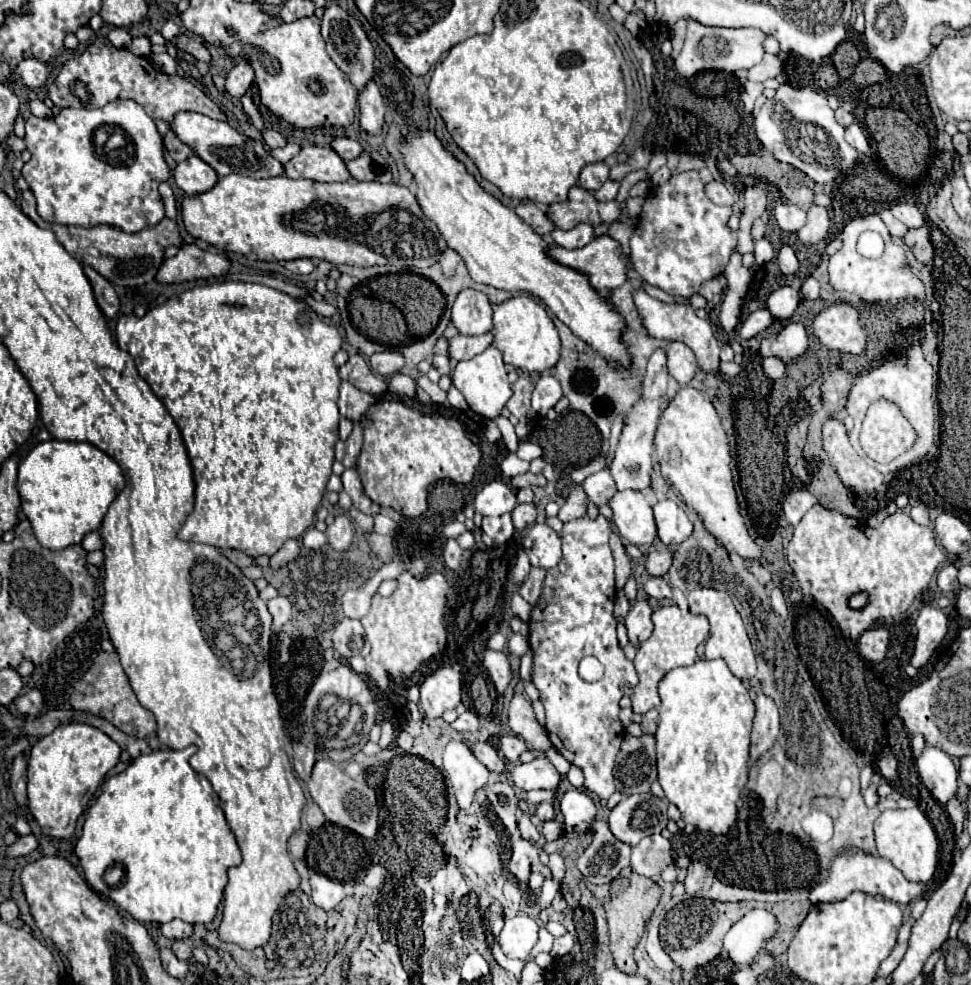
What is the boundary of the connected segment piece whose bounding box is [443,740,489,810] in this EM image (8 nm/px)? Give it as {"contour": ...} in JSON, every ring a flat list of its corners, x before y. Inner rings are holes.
{"contour":[[451,740,447,744,443,754,443,768,455,790,457,806,461,810,469,808,475,792,487,784,489,770,473,756,473,752,461,740]]}

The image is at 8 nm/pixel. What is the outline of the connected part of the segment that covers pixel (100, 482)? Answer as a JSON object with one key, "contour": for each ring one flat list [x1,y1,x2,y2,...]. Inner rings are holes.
{"contour":[[47,440,37,444,29,456,19,464,17,492,21,496,21,512,33,526,37,540,49,550,61,550,71,544,79,544,87,532,93,532,101,526,101,520,111,506,111,502,125,488,125,476,119,464,101,452,97,446,87,442,59,442]]}

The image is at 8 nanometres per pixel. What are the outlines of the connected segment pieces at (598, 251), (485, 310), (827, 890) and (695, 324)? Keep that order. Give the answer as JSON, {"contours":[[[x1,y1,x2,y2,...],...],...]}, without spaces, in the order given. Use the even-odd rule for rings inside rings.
{"contours":[[[607,234,593,238,587,246,577,250,567,250,557,244,549,244,547,254,555,262,585,274,589,278,591,288,601,294,621,286,627,278,627,266,621,246],[617,248,619,248,619,258,617,258]],[[461,290,451,308,451,324,465,336,487,334,493,328,491,304,483,292]],[[845,850,833,860,825,880,811,888,809,900,813,904,839,902,839,900,845,900,851,892,865,892,871,896,883,896,885,900,891,900,897,904,909,904,913,898,917,898,921,894,921,890,923,890,923,886,905,880,905,876,901,876,901,872,887,858,873,856,863,850]],[[643,288,633,290,633,302,635,302,635,308,637,308,639,316,641,316,641,322,643,322,645,330,647,330,647,334,651,338,681,340,695,352,699,368,703,372,715,372,719,368,719,344,717,344,717,340,713,336,711,324,707,320,697,318,697,314,695,314,695,310,691,306,687,306,687,304,667,304,667,302,655,300]]]}

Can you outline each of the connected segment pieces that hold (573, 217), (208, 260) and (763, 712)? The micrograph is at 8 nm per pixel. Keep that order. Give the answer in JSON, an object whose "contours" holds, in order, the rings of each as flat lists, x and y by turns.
{"contours":[[[573,186,569,190,567,202,547,206,547,218,555,224,555,228,569,230,579,222,589,222,589,224,615,222,619,218,619,208,615,200,609,204,599,204,591,192]],[[189,244,181,246,181,250,173,258,165,258,163,266,157,272,157,282,181,284,191,280,209,280,209,278,219,278,227,270,229,270,229,260,225,256]],[[759,694,755,698,755,720,753,720,753,734,751,734,751,758,759,760,775,742,779,734,779,710,777,704,765,696]]]}

